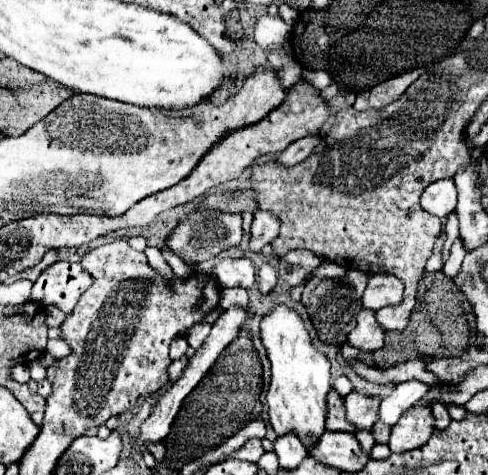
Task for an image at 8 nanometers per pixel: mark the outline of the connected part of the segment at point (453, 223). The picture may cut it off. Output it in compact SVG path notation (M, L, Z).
M449 213L447 219L445 219L445 231L447 231L447 243L445 243L445 249L443 249L443 261L449 257L449 249L451 249L451 243L457 239L459 235L459 217L457 213Z

